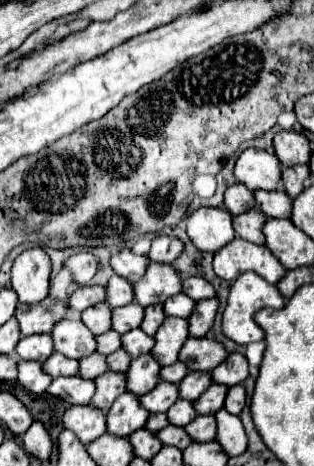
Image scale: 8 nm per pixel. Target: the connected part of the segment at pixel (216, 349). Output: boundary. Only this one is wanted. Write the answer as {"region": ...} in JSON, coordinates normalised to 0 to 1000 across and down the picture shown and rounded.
{"region":[[[599,725],[573,751],[573,773],[592,777],[605,794],[682,794],[701,777],[726,768],[726,751],[707,734],[669,725]]]}

